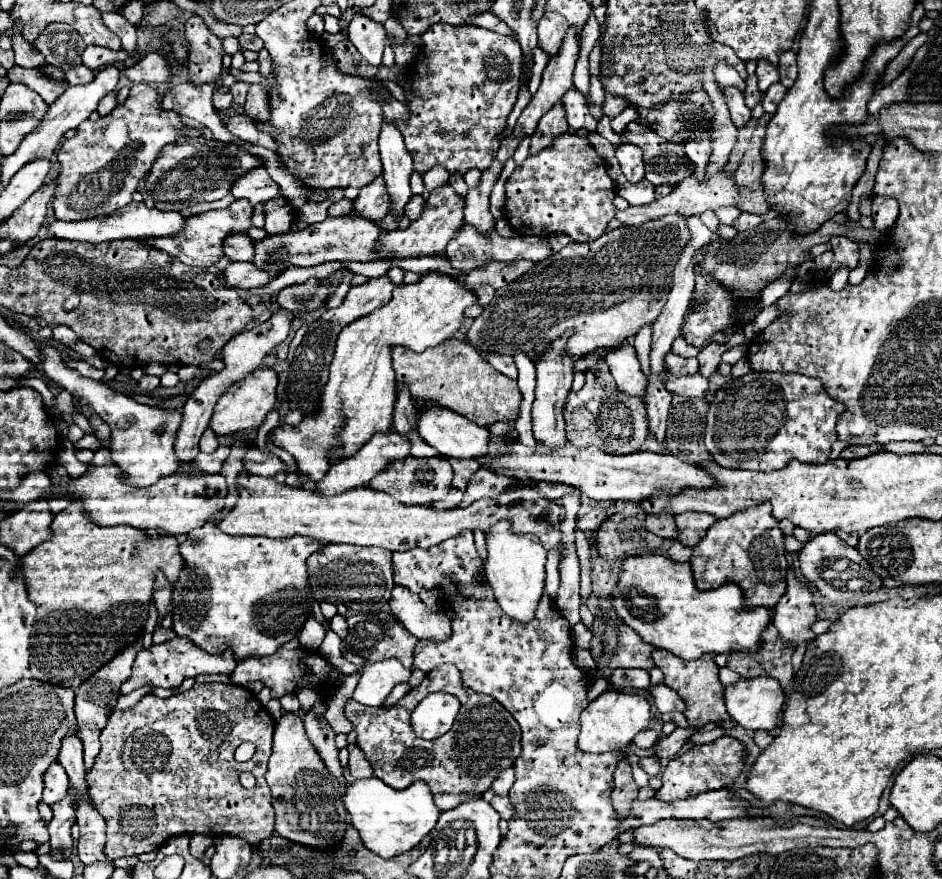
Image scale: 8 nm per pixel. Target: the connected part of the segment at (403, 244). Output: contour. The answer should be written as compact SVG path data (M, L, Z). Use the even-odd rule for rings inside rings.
M451 185L433 189L417 221L413 221L407 229L395 229L381 237L381 255L383 257L421 257L421 255L441 253L447 247L449 239L457 235L457 227L461 227L461 223L465 221L463 207L465 207L463 197L459 197Z

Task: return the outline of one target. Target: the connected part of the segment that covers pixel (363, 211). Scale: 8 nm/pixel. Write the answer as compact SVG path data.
M379 175L373 183L369 183L369 187L363 187L359 191L359 197L355 199L355 213L365 219L379 221L387 215L387 211L389 211L389 195L385 191L383 175Z

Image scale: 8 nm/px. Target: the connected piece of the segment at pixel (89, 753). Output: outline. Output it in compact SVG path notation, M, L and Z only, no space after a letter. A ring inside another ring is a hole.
M135 645L123 649L119 655L115 655L107 665L103 665L95 675L91 675L81 687L75 689L75 715L77 715L77 723L79 723L79 737L83 741L83 753L85 753L85 769L89 771L97 753L99 753L99 735L103 731L103 727L107 725L107 717L111 707L115 705L117 697L119 697L119 687L121 683L131 675L131 665L135 661L137 649Z

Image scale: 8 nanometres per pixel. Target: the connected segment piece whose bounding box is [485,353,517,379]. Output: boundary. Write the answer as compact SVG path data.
M485 355L485 359L499 371L499 373L505 373L507 377L511 379L517 379L517 365L513 361L513 357L501 357L501 355Z

